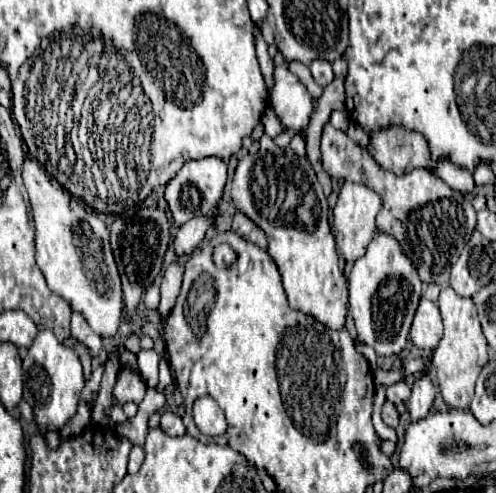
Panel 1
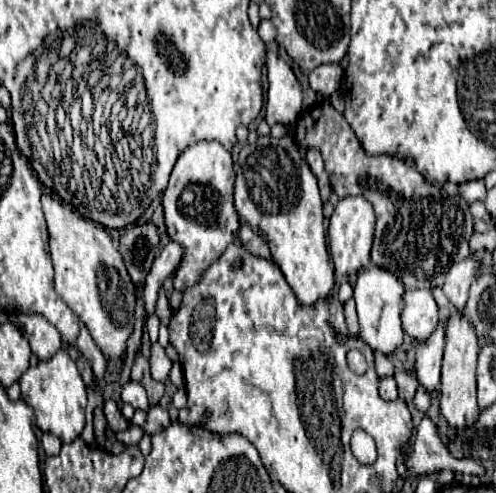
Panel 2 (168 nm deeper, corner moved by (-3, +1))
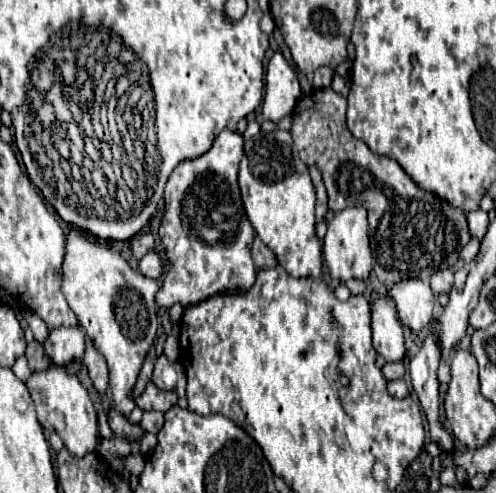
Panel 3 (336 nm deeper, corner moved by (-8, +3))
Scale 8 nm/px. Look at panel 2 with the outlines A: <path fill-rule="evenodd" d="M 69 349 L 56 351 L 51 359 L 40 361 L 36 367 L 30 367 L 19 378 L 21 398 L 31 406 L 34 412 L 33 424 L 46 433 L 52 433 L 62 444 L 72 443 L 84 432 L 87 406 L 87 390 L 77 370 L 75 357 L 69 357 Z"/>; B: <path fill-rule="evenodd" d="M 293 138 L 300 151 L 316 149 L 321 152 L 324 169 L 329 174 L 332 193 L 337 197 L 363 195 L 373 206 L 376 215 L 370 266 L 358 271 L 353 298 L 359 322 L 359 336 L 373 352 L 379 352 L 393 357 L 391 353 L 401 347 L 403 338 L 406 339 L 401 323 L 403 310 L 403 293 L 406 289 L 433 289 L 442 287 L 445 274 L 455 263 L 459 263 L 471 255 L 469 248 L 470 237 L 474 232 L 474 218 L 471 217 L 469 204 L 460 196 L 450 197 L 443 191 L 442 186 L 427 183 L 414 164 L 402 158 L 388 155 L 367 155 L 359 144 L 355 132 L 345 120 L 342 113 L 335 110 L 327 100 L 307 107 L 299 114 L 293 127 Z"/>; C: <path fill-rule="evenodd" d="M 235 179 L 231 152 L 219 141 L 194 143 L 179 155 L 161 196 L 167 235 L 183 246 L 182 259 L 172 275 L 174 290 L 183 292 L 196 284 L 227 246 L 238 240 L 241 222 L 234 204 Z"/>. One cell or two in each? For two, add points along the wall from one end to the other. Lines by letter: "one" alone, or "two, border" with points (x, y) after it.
A: one
B: two, border (370, 264), (384, 267), (406, 288)
C: one

